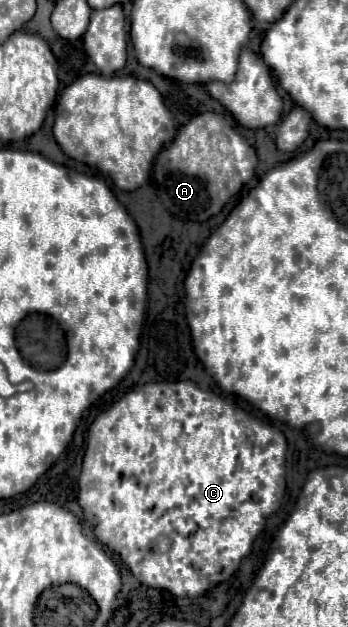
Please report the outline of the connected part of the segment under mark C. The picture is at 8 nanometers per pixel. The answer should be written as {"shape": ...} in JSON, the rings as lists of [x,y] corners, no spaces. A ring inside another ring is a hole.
{"shape":[[[190,380],[150,382],[144,386],[138,386],[132,392],[128,392],[126,396],[122,396],[106,412],[98,414],[96,420],[90,424],[86,454],[82,460],[82,472],[80,472],[80,480],[78,480],[78,486],[80,486],[78,502],[86,514],[86,522],[92,524],[96,538],[122,558],[122,562],[130,568],[134,578],[138,578],[142,584],[148,584],[152,588],[168,590],[174,596],[196,598],[196,596],[202,596],[208,588],[216,586],[218,582],[224,582],[226,578],[230,578],[236,572],[242,558],[250,554],[252,542],[254,542],[256,534],[264,528],[266,518],[278,510],[280,500],[284,496],[284,488],[286,488],[286,480],[284,480],[286,460],[284,460],[284,456],[286,456],[286,438],[278,428],[262,424],[260,420],[256,420],[248,412],[244,414],[242,410],[236,410],[222,396],[218,396],[210,390],[200,390]],[[162,536],[166,536],[170,540],[170,548],[166,552],[162,552],[156,546],[156,540]]]}

